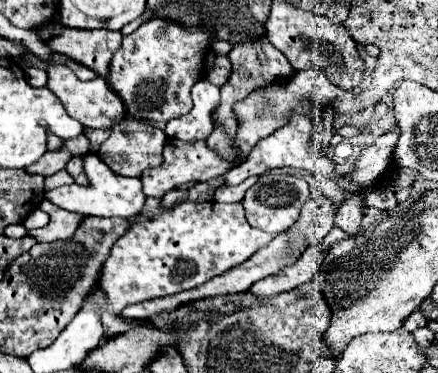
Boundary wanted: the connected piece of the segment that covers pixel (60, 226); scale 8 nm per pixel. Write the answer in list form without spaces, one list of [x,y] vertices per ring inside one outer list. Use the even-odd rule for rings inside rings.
[[[46,199],[40,203],[40,209],[50,215],[50,223],[46,227],[42,227],[42,229],[26,231],[26,235],[36,239],[38,243],[52,243],[52,241],[58,241],[58,239],[70,239],[74,235],[76,227],[80,225],[80,221],[84,219],[82,215],[60,209],[60,207],[52,205]]]

